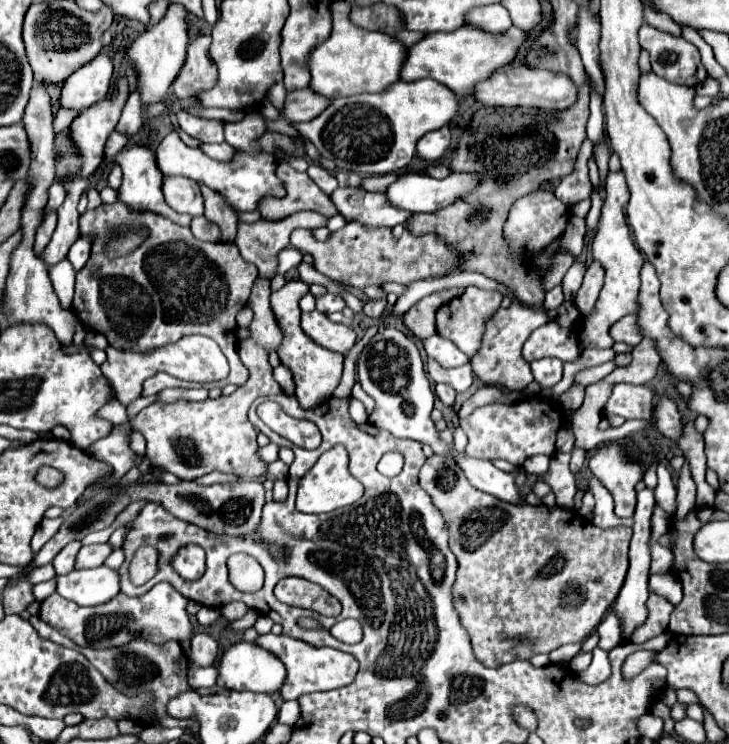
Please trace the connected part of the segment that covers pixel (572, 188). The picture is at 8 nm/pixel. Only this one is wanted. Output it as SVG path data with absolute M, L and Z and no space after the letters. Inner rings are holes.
M589 139L583 143L581 147L581 153L577 157L577 163L575 163L575 171L567 177L563 177L555 189L555 195L567 205L567 207L573 207L577 201L581 199L587 199L593 191L593 185L589 181L589 169L587 169L587 161L593 157L593 151L591 151L591 143Z

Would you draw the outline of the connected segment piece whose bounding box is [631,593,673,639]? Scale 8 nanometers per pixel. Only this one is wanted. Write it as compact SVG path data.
M651 593L647 599L647 611L649 611L647 621L633 631L631 639L651 639L655 635L665 633L667 625L669 625L671 609L673 609L673 605L665 597Z

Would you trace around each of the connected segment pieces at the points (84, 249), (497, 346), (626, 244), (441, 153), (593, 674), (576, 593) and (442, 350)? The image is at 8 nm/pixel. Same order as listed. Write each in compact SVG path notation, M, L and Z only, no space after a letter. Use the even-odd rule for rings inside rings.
M79 237L73 245L71 245L71 249L69 249L69 261L73 263L73 267L75 267L75 271L79 271L79 269L83 269L83 265L87 263L87 259L89 259L89 251L91 251L91 245L89 245L89 237Z
M513 301L507 309L499 309L493 319L489 321L489 325L485 325L485 335L483 335L483 343L479 353L471 359L473 371L475 375L485 383L485 385L505 385L511 391L523 391L531 381L533 381L533 373L529 363L525 363L521 349L523 343L527 341L527 337L541 325L545 325L549 321L547 313L539 307L533 309L533 305L525 305L521 301Z
M609 173L605 179L605 189L607 189L607 199L601 211L601 221L593 238L591 245L593 259L601 263L605 271L603 289L599 294L599 301L595 311L585 319L585 325L581 329L581 349L591 349L591 347L613 347L613 339L609 335L609 329L613 323L617 323L625 315L637 313L637 297L641 287L640 271L643 267L643 257L639 249L635 247L629 225L625 219L625 213L621 213L629 201L629 189L625 183L623 173Z
M441 127L441 129L421 137L421 141L417 143L417 155L419 155L419 159L423 159L427 163L437 163L447 155L449 143L451 143L449 127Z
M595 647L593 649L593 663L589 665L589 669L575 673L577 679L585 679L585 683L603 683L611 673L611 665L609 665L609 657L603 649Z
M431 455L419 475L421 487L431 495L449 523L449 547L457 557L459 571L453 585L455 609L469 631L475 657L487 667L501 667L517 659L551 653L567 643L585 641L611 609L629 569L629 527L597 529L587 519L565 509L545 505L511 505L473 489L453 457Z
M433 335L433 337L425 339L423 345L425 345L427 355L433 357L435 361L439 361L443 367L459 367L459 365L469 363L469 357L463 351L459 351L459 347L453 345L453 341L449 341L445 337Z

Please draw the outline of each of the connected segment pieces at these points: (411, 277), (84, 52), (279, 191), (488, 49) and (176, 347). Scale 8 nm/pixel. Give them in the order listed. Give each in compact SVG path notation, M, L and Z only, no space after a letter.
M359 221L347 223L343 229L331 233L325 241L317 241L309 229L298 228L290 237L290 243L315 257L315 269L333 281L339 281L349 287L365 289L369 285L385 285L385 283L413 283L431 277L447 277L457 273L459 267L465 263L467 253L459 253L457 249L449 247L443 237L435 233L427 235L413 235L409 229L403 231L399 239L393 237L391 227L385 229L369 229Z
M33 1L23 21L23 41L35 81L43 85L63 83L71 73L89 63L101 51L101 35L109 29L113 11L103 5L99 13L87 13L73 1Z
M250 111L237 123L225 123L225 141L233 149L237 149L237 157L233 161L227 161L227 163L213 161L201 149L185 145L178 133L173 131L159 143L159 147L155 151L157 167L163 171L165 177L181 175L181 177L189 177L197 183L203 183L203 185L215 189L233 207L237 207L241 211L255 211L263 197L283 197L283 193L285 193L283 181L275 175L275 169L279 163L273 155L265 153L259 145L258 140L267 132L265 119L260 115L260 112Z
M461 25L451 33L429 33L423 41L409 47L409 57L401 69L401 81L417 81L417 79L435 79L447 85L457 97L471 95L475 85L489 79L497 69L507 67L515 61L527 33L511 27L503 33L491 33L477 25Z
M189 335L173 345L165 345L151 353L135 353L135 351L121 351L115 347L107 347L107 361L101 365L101 371L111 381L111 387L115 389L115 397L119 399L119 403L127 407L131 401L141 397L143 381L159 371L165 371L183 381L209 383L209 381L225 379L229 375L229 363L213 339L203 335Z

